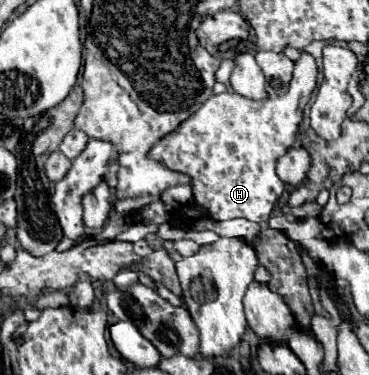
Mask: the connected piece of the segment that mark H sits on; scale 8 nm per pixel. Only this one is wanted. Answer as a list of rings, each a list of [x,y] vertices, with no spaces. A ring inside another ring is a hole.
[[[302,50],[290,90],[284,96],[250,100],[232,90],[216,94],[192,118],[184,120],[176,132],[160,140],[152,148],[152,158],[192,176],[194,200],[208,208],[214,220],[240,216],[258,224],[266,222],[284,192],[284,182],[276,176],[276,162],[296,140],[302,110],[316,86],[316,76],[314,56]]]

